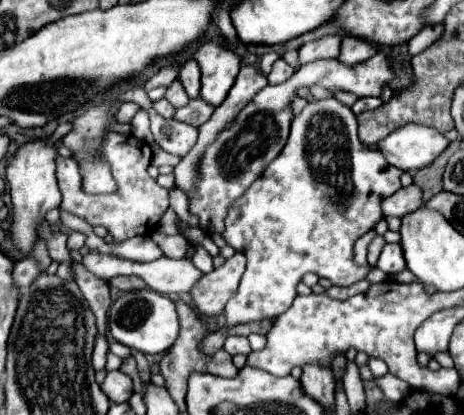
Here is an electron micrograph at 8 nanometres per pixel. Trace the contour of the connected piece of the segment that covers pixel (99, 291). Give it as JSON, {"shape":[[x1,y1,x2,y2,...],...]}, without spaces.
{"shape":[[71,261,71,271,73,271,75,279,79,281,79,289,81,289,83,297,87,299,91,311,97,317,97,327,101,329,101,333,105,333,107,309,111,305,109,283,103,279,95,279,95,275,91,275,89,269,85,269,85,265,77,263,77,261]]}

